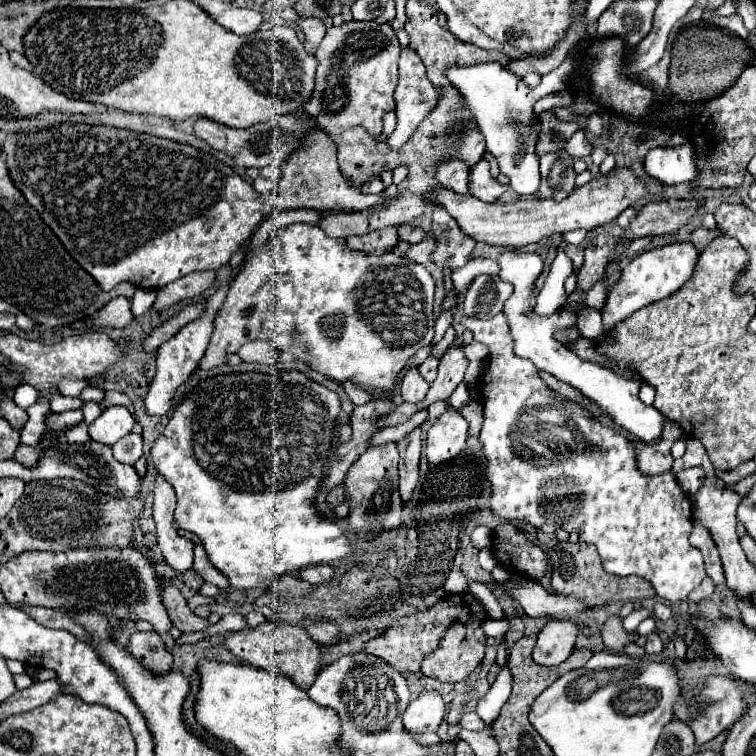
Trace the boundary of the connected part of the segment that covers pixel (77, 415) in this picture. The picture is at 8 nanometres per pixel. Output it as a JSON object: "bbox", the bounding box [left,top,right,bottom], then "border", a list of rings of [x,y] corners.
{"bbox":[43,410,83,440],"border":[[[67,410],[67,412],[61,412],[61,414],[55,414],[55,412],[47,412],[45,416],[45,432],[43,432],[43,438],[47,440],[59,440],[59,436],[77,426],[79,422],[83,420],[83,412],[81,410]]]}

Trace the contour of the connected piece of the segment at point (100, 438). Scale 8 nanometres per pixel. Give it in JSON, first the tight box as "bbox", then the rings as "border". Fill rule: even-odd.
{"bbox":[89,406,135,446],"border":[[[109,406],[103,410],[103,414],[89,426],[89,436],[95,442],[113,446],[119,438],[131,432],[135,424],[135,418],[131,412],[123,406]]]}

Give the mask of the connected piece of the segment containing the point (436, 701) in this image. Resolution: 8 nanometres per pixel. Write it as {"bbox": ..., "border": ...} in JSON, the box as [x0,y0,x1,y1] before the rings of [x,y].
{"bbox":[403,692,445,734],"border":[[[423,692],[417,700],[409,702],[403,714],[403,724],[409,734],[437,732],[443,716],[445,716],[443,698],[437,692]]]}

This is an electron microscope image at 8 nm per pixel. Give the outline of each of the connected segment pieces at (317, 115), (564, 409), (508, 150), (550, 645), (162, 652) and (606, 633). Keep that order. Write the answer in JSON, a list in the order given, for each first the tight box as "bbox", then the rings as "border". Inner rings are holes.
[{"bbox":[305,20,401,136],"border":[[[351,20],[339,28],[327,28],[325,38],[315,52],[319,66],[315,92],[309,104],[305,104],[307,114],[333,136],[355,126],[363,126],[369,134],[379,136],[383,130],[383,114],[393,110],[399,54],[401,46],[391,24]]]},{"bbox":[463,312,707,602],"border":[[[503,312],[491,320],[463,316],[463,326],[473,332],[477,342],[489,348],[489,364],[479,386],[483,398],[483,428],[479,442],[487,462],[485,476],[493,488],[489,510],[505,520],[521,520],[543,532],[557,532],[557,528],[577,532],[581,542],[597,548],[605,572],[615,576],[639,576],[653,586],[657,596],[669,602],[685,600],[707,574],[701,552],[689,544],[693,528],[691,502],[677,484],[675,474],[643,474],[637,468],[637,454],[629,440],[615,434],[613,426],[601,424],[587,408],[547,388],[535,364],[513,352],[513,338]]]},{"bbox":[445,32,591,196],"border":[[[585,32],[583,38],[579,40],[579,44],[567,56],[567,60],[559,68],[555,68],[553,72],[543,76],[543,80],[537,88],[525,86],[521,78],[517,78],[509,68],[501,66],[499,62],[451,64],[445,70],[447,80],[453,84],[453,88],[457,88],[457,92],[461,94],[461,98],[465,102],[465,108],[471,112],[471,116],[477,124],[477,130],[485,136],[487,152],[497,158],[499,170],[505,172],[511,178],[509,186],[521,196],[531,196],[533,190],[537,190],[537,184],[539,184],[539,176],[537,176],[539,158],[535,156],[535,142],[537,142],[537,134],[539,134],[539,130],[537,130],[539,128],[539,118],[533,112],[535,102],[539,98],[551,94],[551,92],[557,92],[557,90],[565,88],[565,78],[573,70],[573,64],[577,62],[577,54],[581,50],[581,44],[589,36],[591,34]]]},{"bbox":[533,620,579,666],"border":[[[549,620],[539,632],[533,660],[541,666],[557,666],[569,658],[579,636],[579,626],[569,620]]]},{"bbox":[127,632,171,676],"border":[[[135,632],[131,634],[131,642],[127,646],[129,654],[141,662],[145,670],[155,676],[167,674],[171,670],[171,652],[165,648],[163,640],[157,632]]]},{"bbox":[601,616,637,652],"border":[[[611,616],[603,630],[601,630],[601,636],[603,636],[603,644],[611,650],[611,652],[623,652],[625,644],[629,642],[635,642],[637,638],[637,632],[625,632],[623,626],[621,626],[621,618],[619,616]]]}]

